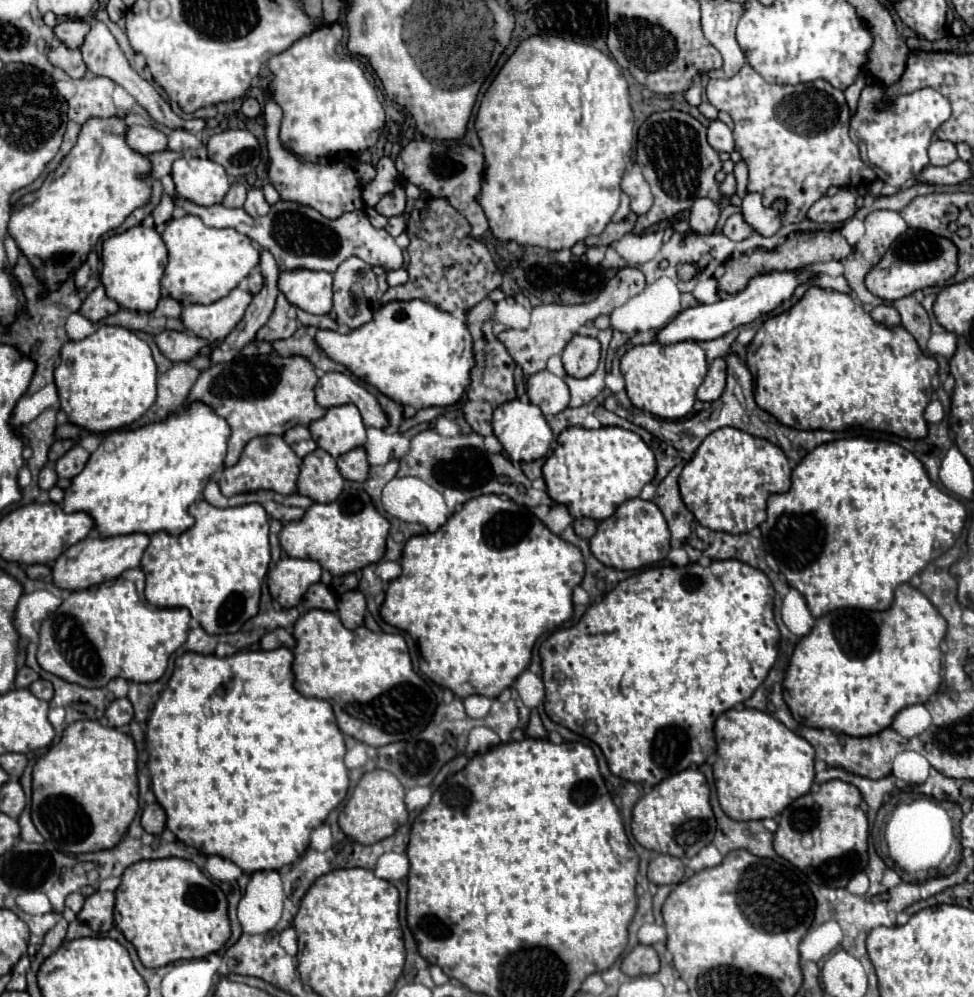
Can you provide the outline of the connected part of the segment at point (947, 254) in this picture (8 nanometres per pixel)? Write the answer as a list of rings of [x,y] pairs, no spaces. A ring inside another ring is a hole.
[[[908,229],[890,245],[882,261],[870,269],[870,273],[866,275],[866,287],[870,293],[882,297],[884,301],[896,301],[912,295],[918,289],[944,283],[954,277],[956,271],[958,247],[950,239],[922,229]]]

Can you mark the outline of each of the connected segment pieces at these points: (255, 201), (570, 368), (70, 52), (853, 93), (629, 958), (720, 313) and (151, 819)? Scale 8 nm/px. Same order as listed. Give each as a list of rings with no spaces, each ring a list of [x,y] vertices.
[[[250,189],[248,191],[248,199],[244,203],[244,211],[250,215],[250,217],[262,217],[264,213],[268,213],[270,205],[266,203],[264,195],[260,189]]]
[[[574,335],[562,351],[562,365],[570,377],[582,379],[596,371],[600,359],[600,343],[594,337]]]
[[[58,43],[56,47],[48,51],[48,61],[54,67],[60,67],[62,71],[66,71],[74,79],[80,79],[86,73],[86,65],[84,65],[80,49],[70,49],[64,43]]]
[[[860,77],[860,79],[856,79],[856,83],[854,85],[850,85],[848,89],[846,89],[846,101],[848,101],[848,107],[850,107],[850,113],[854,115],[856,113],[856,105],[858,105],[858,99],[860,99],[860,91],[862,91],[862,87],[864,87],[864,77]]]
[[[636,945],[624,959],[622,959],[622,971],[630,977],[638,975],[654,975],[660,969],[660,959],[654,947],[650,945]]]
[[[808,271],[756,275],[756,277],[752,277],[752,281],[748,283],[748,287],[744,291],[740,291],[740,293],[728,297],[728,299],[708,303],[708,305],[706,303],[694,305],[694,307],[688,307],[684,311],[680,311],[664,329],[660,329],[656,333],[656,341],[660,345],[672,345],[672,343],[678,343],[678,341],[712,341],[712,339],[718,339],[718,337],[726,335],[728,331],[732,331],[740,325],[752,323],[754,319],[774,311],[780,303],[784,303],[786,299],[792,297],[794,289],[800,283],[806,283],[810,279],[812,279],[812,273],[808,273]]]
[[[158,803],[146,805],[146,809],[142,813],[142,827],[146,833],[160,835],[166,827],[166,811]]]

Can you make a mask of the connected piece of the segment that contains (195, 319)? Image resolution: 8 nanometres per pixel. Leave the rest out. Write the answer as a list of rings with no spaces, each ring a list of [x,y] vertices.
[[[234,289],[228,297],[210,305],[184,305],[182,323],[200,339],[222,341],[242,319],[252,295],[246,289]]]

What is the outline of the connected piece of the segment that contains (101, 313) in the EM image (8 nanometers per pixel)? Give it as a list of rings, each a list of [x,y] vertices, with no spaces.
[[[98,285],[98,287],[84,299],[84,303],[82,303],[82,307],[80,307],[80,315],[84,315],[88,321],[96,323],[96,321],[100,321],[100,319],[116,313],[118,309],[120,309],[120,305],[118,305],[116,301],[108,299],[106,293],[104,293],[104,287]]]

